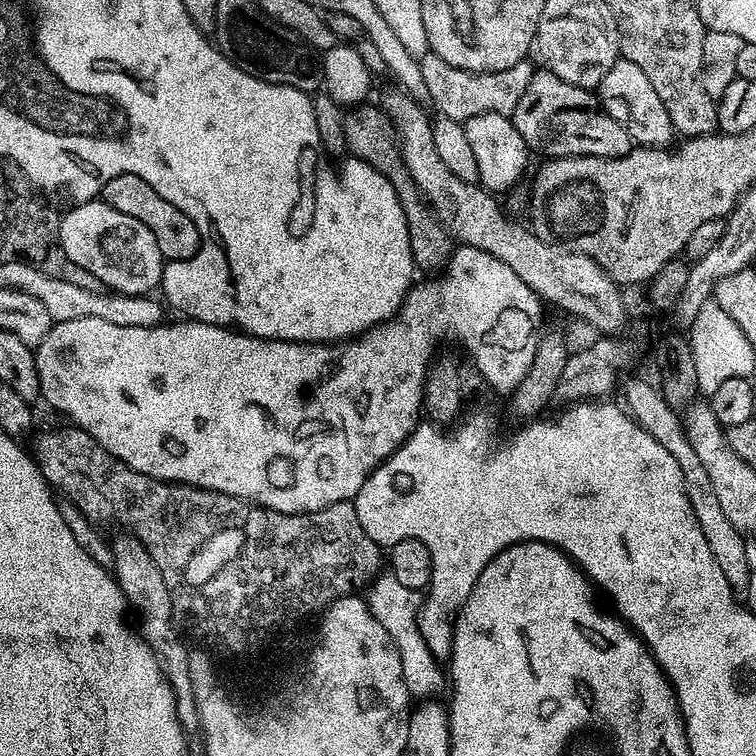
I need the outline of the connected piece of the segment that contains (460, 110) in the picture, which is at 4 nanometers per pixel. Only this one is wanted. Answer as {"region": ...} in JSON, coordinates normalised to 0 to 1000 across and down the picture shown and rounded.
{"region":[[[565,69],[554,75],[558,87],[558,104],[563,108],[563,119],[569,119],[570,142],[583,153],[610,161],[627,156],[632,151],[664,151],[676,155],[680,140],[685,140],[685,130],[701,114],[701,103],[706,94],[697,78],[690,78],[680,87],[657,95],[618,95],[606,87],[595,87],[590,77],[579,77],[579,71]]]}

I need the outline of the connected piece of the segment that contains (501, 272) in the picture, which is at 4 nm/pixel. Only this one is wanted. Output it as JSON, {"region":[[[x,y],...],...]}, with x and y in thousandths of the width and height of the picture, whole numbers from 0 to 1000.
{"region":[[[608,325],[599,332],[598,340],[593,343],[590,353],[581,364],[561,369],[566,370],[558,372],[557,376],[556,372],[546,374],[534,394],[534,401],[529,403],[528,413],[519,422],[509,423],[507,429],[488,434],[475,444],[454,452],[398,455],[390,450],[348,450],[316,437],[292,434],[288,429],[269,429],[261,423],[238,426],[243,429],[213,426],[201,434],[151,431],[151,426],[140,426],[140,421],[82,423],[70,427],[66,442],[61,442],[61,447],[56,447],[56,452],[45,460],[53,524],[71,544],[91,550],[95,554],[91,557],[99,565],[119,574],[147,603],[156,606],[183,627],[193,627],[205,635],[217,636],[218,640],[250,640],[253,646],[271,646],[304,653],[378,680],[419,677],[442,664],[466,661],[471,657],[474,648],[479,648],[479,643],[497,618],[515,608],[542,579],[550,562],[557,560],[561,504],[582,450],[604,450],[615,460],[615,467],[624,466],[623,485],[646,497],[646,508],[653,517],[667,521],[675,521],[684,513],[690,500],[696,500],[701,479],[706,479],[709,459],[717,443],[716,435],[712,437],[709,433],[718,426],[722,407],[706,384],[696,378],[667,347],[661,347],[642,331]]]}

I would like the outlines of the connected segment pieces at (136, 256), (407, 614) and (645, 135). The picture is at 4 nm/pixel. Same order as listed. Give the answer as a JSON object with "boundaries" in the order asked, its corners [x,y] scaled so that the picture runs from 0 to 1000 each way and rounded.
{"boundaries":[[[[131,262],[91,274],[89,279],[90,282],[78,287],[79,323],[91,341],[103,352],[108,352],[108,357],[119,357],[124,368],[138,374],[139,382],[161,392],[194,392],[212,381],[220,345],[209,331],[209,320],[204,320],[204,310],[198,310],[198,304],[188,299],[183,288],[172,288],[172,283],[151,278],[151,272]]],[[[505,759],[493,767],[488,774],[484,792],[489,812],[500,817],[505,833],[516,839],[516,849],[526,860],[526,870],[532,876],[532,897],[537,902],[537,913],[541,922],[560,929],[575,922],[577,909],[582,903],[589,903],[590,894],[582,890],[578,869],[571,866],[569,854],[563,854],[563,844],[558,844],[556,832],[556,802],[560,799],[557,782],[542,780],[540,775],[533,775],[516,759]]],[[[817,77],[812,87],[807,87],[802,103],[794,108],[791,131],[794,142],[836,179],[843,192],[876,196],[890,189],[892,171],[886,151],[881,140],[876,140],[876,130],[870,130],[870,119],[865,119],[860,103],[854,103],[854,98],[849,98],[849,91],[839,87],[839,82]]]]}

